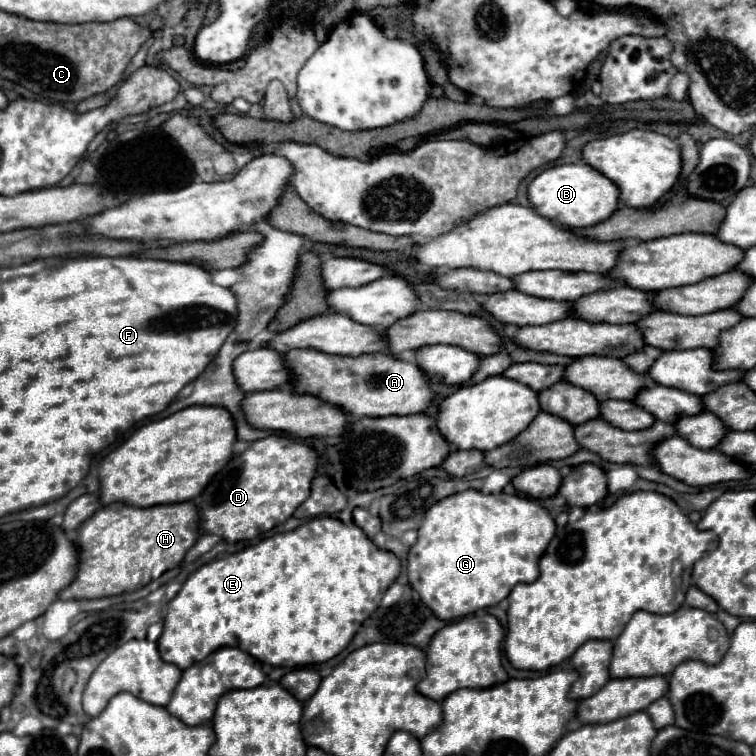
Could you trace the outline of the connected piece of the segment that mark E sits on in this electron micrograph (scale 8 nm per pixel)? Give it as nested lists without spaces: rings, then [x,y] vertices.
[[[327,515],[325,517],[313,517],[311,521],[299,525],[293,531],[277,533],[277,535],[273,535],[269,539],[259,541],[257,545],[251,545],[251,547],[243,549],[243,551],[225,555],[225,557],[221,557],[217,561],[211,561],[211,563],[203,565],[193,575],[189,575],[189,579],[183,583],[181,591],[175,595],[175,599],[167,607],[167,615],[165,615],[165,621],[163,621],[163,633],[161,633],[159,641],[157,641],[159,655],[163,657],[163,661],[173,663],[179,669],[187,669],[187,667],[203,661],[203,657],[207,657],[209,653],[213,653],[219,647],[243,649],[245,653],[251,653],[255,659],[259,659],[263,663],[269,663],[269,665],[275,665],[275,667],[293,669],[293,667],[307,667],[307,665],[323,663],[323,661],[339,655],[349,645],[349,641],[353,639],[353,635],[361,627],[361,623],[379,607],[383,593],[389,589],[391,583],[395,583],[399,571],[401,571],[401,561],[391,551],[383,551],[383,549],[375,547],[373,541],[367,539],[367,535],[357,525],[345,525],[339,519],[327,517]]]

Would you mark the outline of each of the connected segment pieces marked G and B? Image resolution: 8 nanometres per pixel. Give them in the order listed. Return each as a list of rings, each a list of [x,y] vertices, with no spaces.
[[[475,489],[445,497],[427,509],[419,527],[417,543],[409,551],[407,577],[411,587],[421,595],[421,601],[445,621],[459,619],[477,609],[487,609],[503,601],[517,583],[531,583],[539,577],[539,557],[545,553],[555,535],[555,521],[549,511],[532,498],[520,495],[483,495]]]
[[[585,163],[547,167],[527,185],[527,199],[539,215],[561,227],[591,227],[619,209],[617,185]]]

